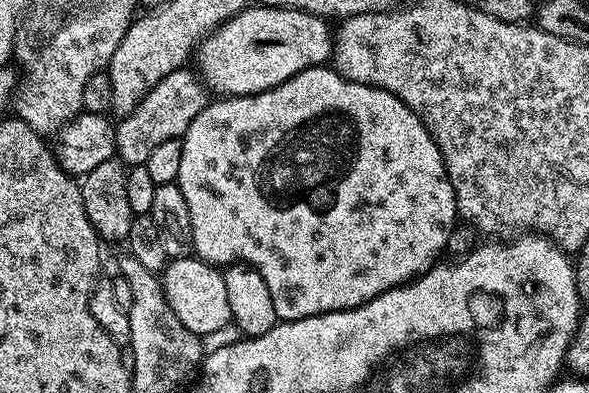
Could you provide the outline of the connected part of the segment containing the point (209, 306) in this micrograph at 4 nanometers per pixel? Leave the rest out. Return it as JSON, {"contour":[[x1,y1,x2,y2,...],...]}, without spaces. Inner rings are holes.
{"contour":[[196,255,174,257,166,264,163,270,163,290,171,311,175,311,175,315,179,315,183,327,187,327,192,333,204,335,211,331,219,331,219,327,227,327,233,320,231,306,227,303,227,283,224,272,220,268,210,265,208,261,202,261]]}

